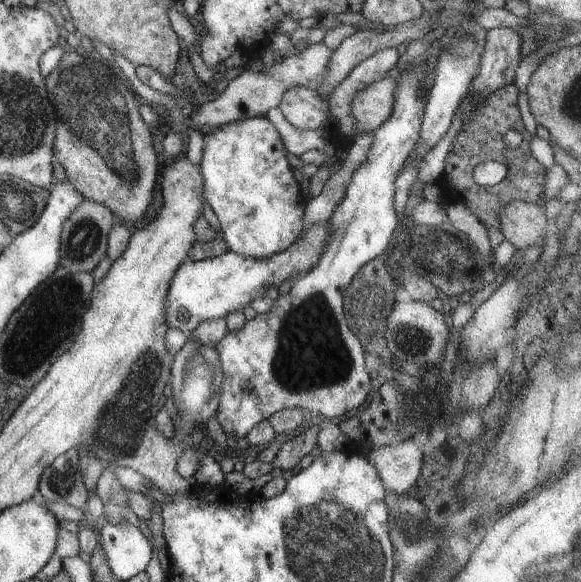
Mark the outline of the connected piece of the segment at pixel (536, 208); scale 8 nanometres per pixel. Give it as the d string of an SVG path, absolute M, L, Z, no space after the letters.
M512 200L498 210L498 222L506 240L515 245L519 253L536 242L545 242L549 232L546 209L539 203Z

